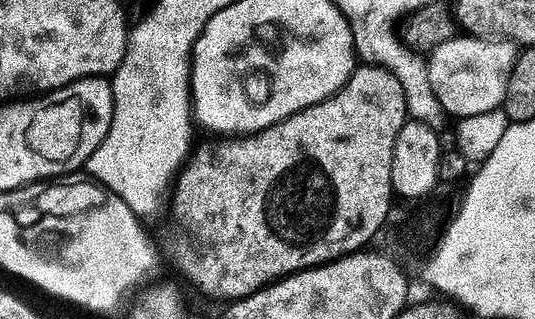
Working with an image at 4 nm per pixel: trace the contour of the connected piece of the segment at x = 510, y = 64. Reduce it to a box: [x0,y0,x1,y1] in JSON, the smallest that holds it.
[428,34,519,117]

